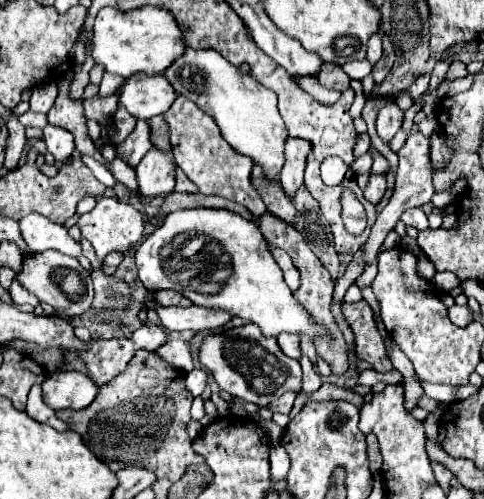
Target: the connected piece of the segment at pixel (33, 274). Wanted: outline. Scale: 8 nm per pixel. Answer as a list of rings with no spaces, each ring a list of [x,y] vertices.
[[[44,251],[34,257],[24,257],[22,273],[18,273],[16,279],[30,293],[34,293],[40,303],[52,305],[56,309],[56,313],[60,313],[64,317],[78,317],[90,309],[90,301],[88,299],[72,301],[68,295],[64,295],[64,291],[60,289],[60,285],[54,279],[56,269],[70,269],[70,271],[88,275],[86,269],[72,267],[72,263],[78,263],[78,259],[72,259],[58,251]]]

